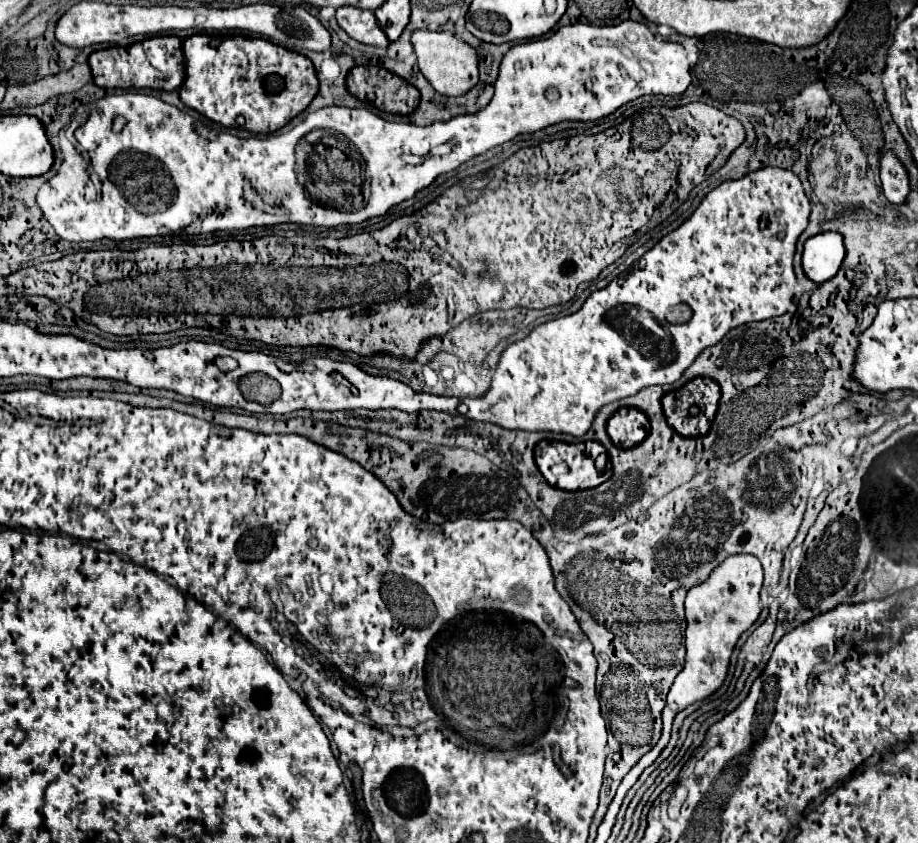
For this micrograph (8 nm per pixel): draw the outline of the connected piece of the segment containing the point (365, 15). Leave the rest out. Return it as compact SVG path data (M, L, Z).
M339 7L335 19L339 27L359 43L375 45L375 47L389 45L389 39L385 37L385 33L381 33L381 27L377 25L377 19L373 17L371 11L357 7Z

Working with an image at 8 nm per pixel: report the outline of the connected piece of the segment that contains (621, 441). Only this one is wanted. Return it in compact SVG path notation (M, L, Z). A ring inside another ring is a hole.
M621 407L609 417L607 433L615 445L629 449L649 435L649 419L635 407Z

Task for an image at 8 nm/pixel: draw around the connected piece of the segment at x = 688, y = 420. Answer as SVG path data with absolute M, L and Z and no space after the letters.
M695 377L675 391L691 391L691 397L681 399L677 405L681 409L681 423L675 425L677 431L687 433L687 437L707 433L721 397L719 385L709 377Z

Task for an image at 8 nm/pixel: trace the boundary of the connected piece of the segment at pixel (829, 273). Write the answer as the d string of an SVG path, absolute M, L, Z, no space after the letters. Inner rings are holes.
M827 231L819 233L805 243L803 251L803 271L815 283L825 283L837 275L845 257L843 237L839 233Z

